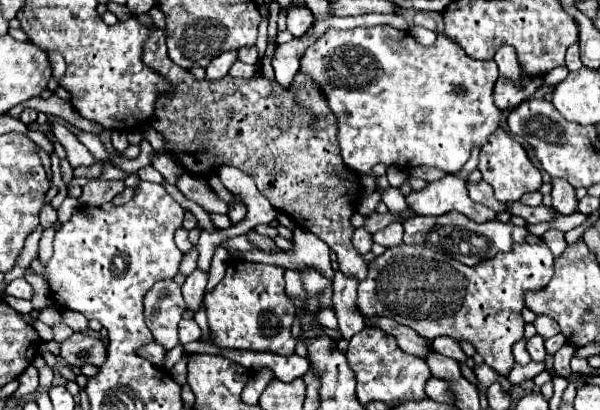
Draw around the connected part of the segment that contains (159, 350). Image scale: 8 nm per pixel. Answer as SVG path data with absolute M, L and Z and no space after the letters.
M156 342L140 347L137 353L141 353L149 361L153 361L155 365L161 365L161 361L163 361L163 347L157 345Z

